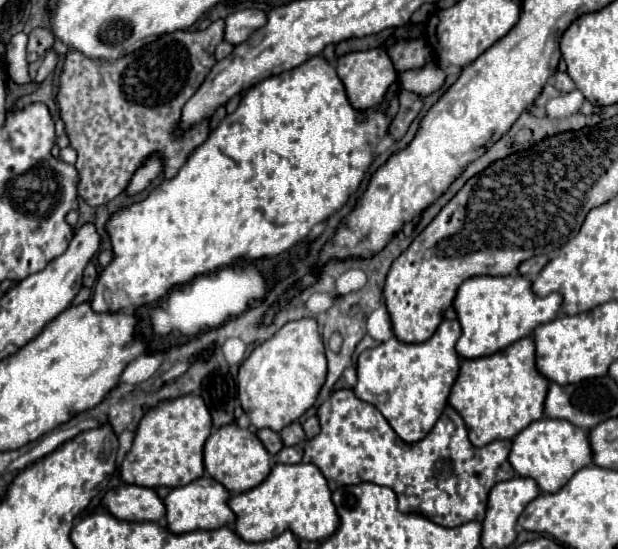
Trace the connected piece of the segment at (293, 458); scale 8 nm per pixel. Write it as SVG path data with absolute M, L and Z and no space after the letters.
M290 446L290 448L282 448L276 456L274 462L282 462L282 464L298 464L302 460L302 446Z

